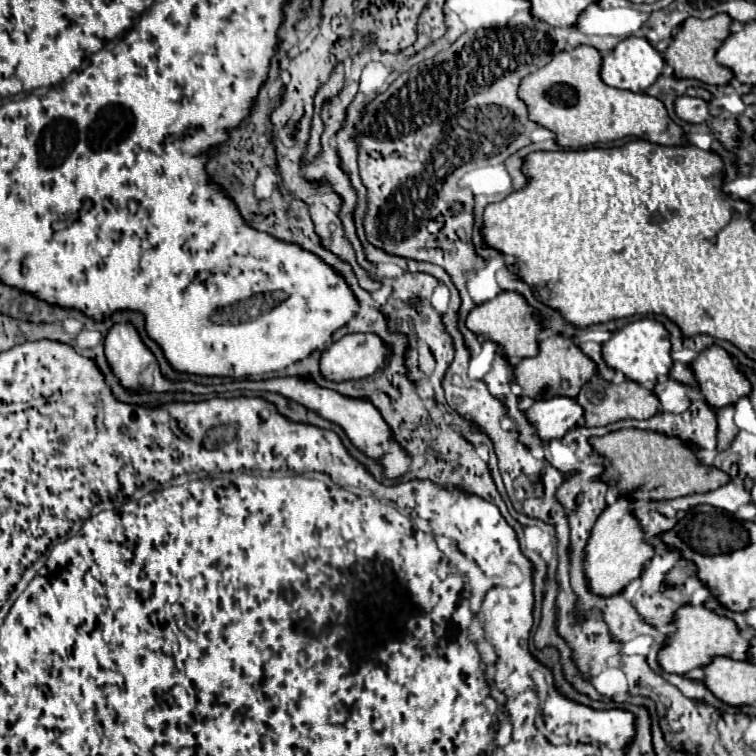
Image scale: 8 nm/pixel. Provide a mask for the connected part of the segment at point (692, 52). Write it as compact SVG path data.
M717 14L709 20L701 20L701 18L687 18L679 32L673 36L673 42L667 46L667 50L663 52L665 62L673 68L673 76L677 80L701 80L705 84L727 84L733 78L733 72L729 68L723 68L721 64L717 64L715 60L715 52L717 48L723 44L723 40L731 34L729 32L731 26L731 18L727 14Z

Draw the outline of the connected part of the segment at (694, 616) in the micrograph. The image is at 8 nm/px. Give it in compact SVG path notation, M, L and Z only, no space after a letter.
M681 606L675 614L673 626L675 630L669 634L667 642L659 648L657 654L657 662L665 672L685 674L687 670L709 664L709 660L715 656L727 656L733 660L745 660L747 656L749 642L741 638L735 622L709 612L705 606Z

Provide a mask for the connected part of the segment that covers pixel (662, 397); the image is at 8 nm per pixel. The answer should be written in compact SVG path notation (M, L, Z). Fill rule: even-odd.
M665 380L661 384L655 384L653 394L659 398L661 412L679 414L679 412L685 412L689 408L689 398L685 396L687 386L679 384L675 380Z

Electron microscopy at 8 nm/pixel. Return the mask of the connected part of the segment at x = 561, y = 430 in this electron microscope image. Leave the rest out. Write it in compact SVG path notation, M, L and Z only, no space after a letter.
M557 396L551 400L535 402L527 412L527 420L537 430L537 436L543 442L563 438L571 428L581 424L583 408L577 406L575 398Z

